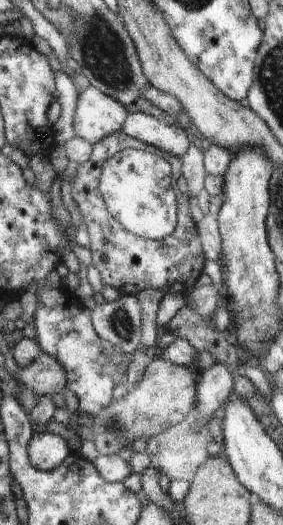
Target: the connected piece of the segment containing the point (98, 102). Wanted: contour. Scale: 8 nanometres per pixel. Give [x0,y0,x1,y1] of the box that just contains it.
[74,85,127,145]

